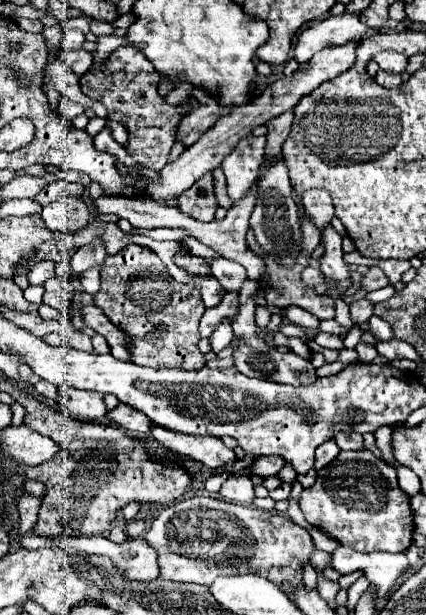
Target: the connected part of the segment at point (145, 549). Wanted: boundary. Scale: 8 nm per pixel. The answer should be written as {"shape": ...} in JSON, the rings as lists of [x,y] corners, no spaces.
{"shape":[[[60,536],[50,538],[58,548],[66,550],[84,550],[86,554],[104,554],[110,556],[116,562],[116,568],[120,574],[124,574],[130,580],[152,580],[158,576],[158,554],[152,550],[152,546],[144,538],[132,538],[126,544],[114,544],[108,538],[102,536],[90,536],[90,538],[78,538],[78,536]]]}

